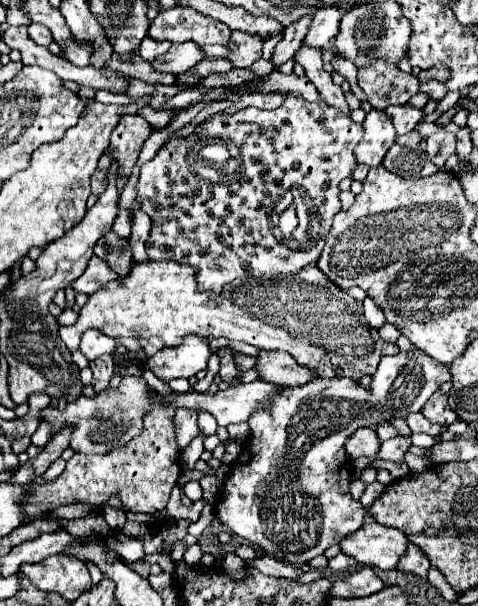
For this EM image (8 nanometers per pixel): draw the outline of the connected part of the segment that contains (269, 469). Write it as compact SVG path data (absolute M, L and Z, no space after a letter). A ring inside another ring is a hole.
M410 350L398 352L394 356L384 356L380 360L378 372L372 376L370 392L348 378L312 380L302 386L284 388L282 394L270 400L270 404L262 404L262 408L258 408L258 412L250 416L250 438L246 442L246 452L242 450L238 460L232 464L228 478L224 480L220 500L214 506L216 518L236 536L248 540L250 544L258 546L264 554L274 556L276 560L284 560L288 564L298 566L310 562L312 558L320 556L328 546L338 544L346 534L356 532L364 524L366 510L348 492L348 484L354 472L348 464L344 444L350 434L362 426L380 426L388 422L388 418L406 418L410 412L418 412L426 404L426 400L448 380L450 372L446 364L436 362L422 350ZM302 434L326 436L320 436L310 442L304 452Z

